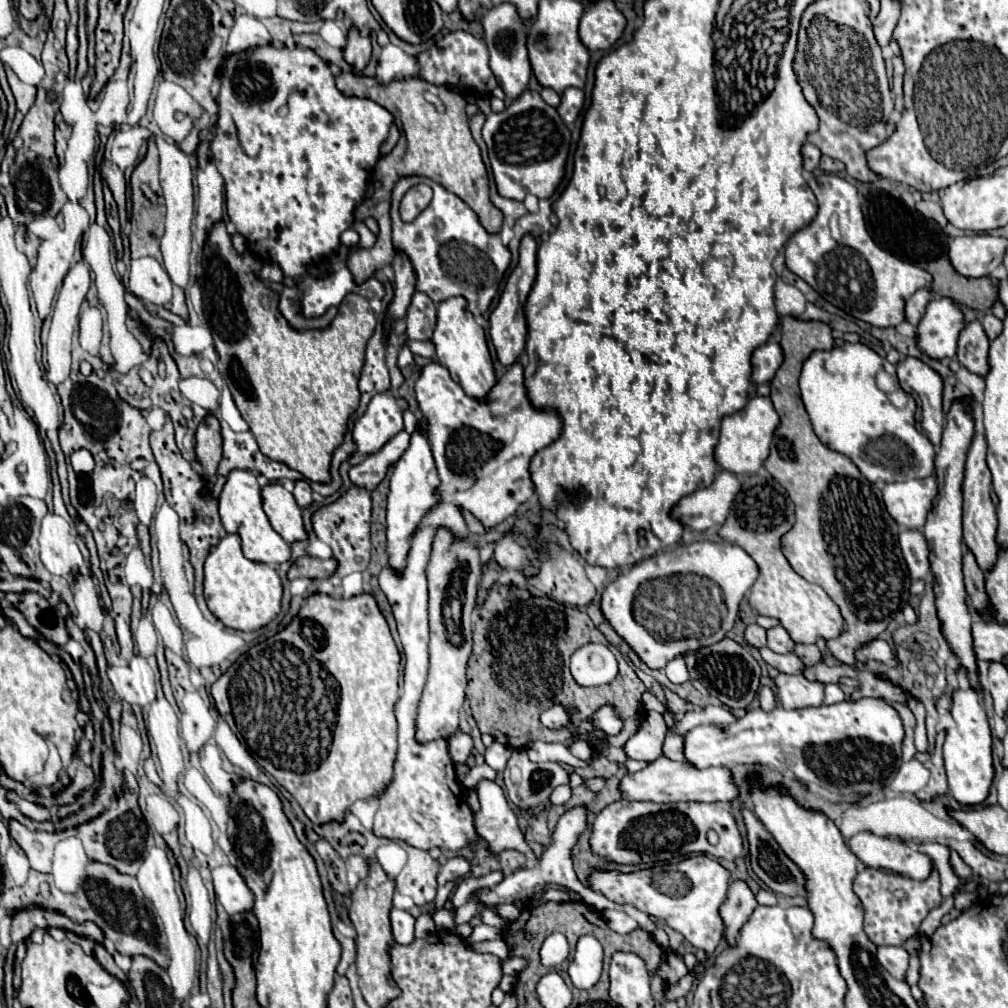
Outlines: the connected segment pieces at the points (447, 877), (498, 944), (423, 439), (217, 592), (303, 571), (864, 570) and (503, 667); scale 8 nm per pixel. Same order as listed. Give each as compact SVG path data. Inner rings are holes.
M456 856L456 858L450 858L438 872L438 884L446 884L446 882L456 882L460 880L462 876L466 876L466 872L470 874L470 862Z
M490 940L490 942L478 942L478 944L472 944L472 948L476 952L490 952L490 954L496 954L498 958L506 960L506 944L502 940Z
M414 432L410 438L408 450L400 456L398 464L394 466L394 474L390 478L390 494L388 494L388 508L386 508L386 522L388 522L388 542L386 542L386 554L388 554L388 566L396 572L402 572L406 566L406 556L410 550L410 538L416 532L420 520L436 506L440 498L436 498L436 486L440 484L434 458L430 452L428 436L426 432Z
M228 534L206 558L204 564L204 596L210 612L228 628L254 632L272 622L280 614L282 582L272 566L256 564L242 554L240 536Z
M302 556L298 558L290 572L288 572L288 578L294 580L294 578L330 578L334 572L336 572L336 566L338 562L334 558L328 558L328 560L320 560L320 558L312 558L312 556Z
M784 316L780 344L784 362L770 382L770 398L782 424L774 434L770 456L764 466L788 490L796 504L796 522L782 538L782 550L794 572L822 586L840 606L846 628L838 640L828 640L826 650L842 664L854 666L854 650L882 634L896 612L910 602L912 580L900 552L898 524L886 512L880 488L868 482L848 456L826 448L818 440L800 398L798 378L806 358L814 350L834 348L830 326Z
M494 582L486 602L482 604L480 610L480 618L482 618L482 626L484 626L484 634L476 634L476 642L474 642L474 650L472 650L472 658L468 662L468 698L470 698L470 706L472 706L472 716L480 728L482 734L490 734L494 736L496 742L508 746L508 748L524 748L526 742L532 740L544 740L544 742L562 742L566 740L574 726L564 728L562 732L550 732L548 728L544 728L538 720L540 712L550 708L552 704L564 704L570 708L576 708L576 726L578 722L582 722L584 718L588 718L590 714L594 714L602 704L612 704L622 720L624 720L624 728L618 736L606 736L604 732L596 730L588 736L588 740L592 742L592 746L604 754L606 758L610 758L612 762L624 762L626 754L622 750L624 742L636 732L638 722L640 722L640 712L642 712L642 692L646 690L646 686L642 684L642 680L636 676L636 672L630 668L630 664L624 660L624 656L616 650L618 654L618 678L614 678L614 682L606 684L606 686L598 686L598 688L580 688L572 674L570 674L570 656L574 654L576 648L588 644L588 642L602 642L608 648L610 642L604 638L604 634L592 624L592 620L588 618L588 614L580 612L578 608L568 608L564 604L554 602L552 598L536 598L532 596L528 590L522 588L514 588L514 586L506 586L500 582ZM606 736L608 744L602 744L598 738Z

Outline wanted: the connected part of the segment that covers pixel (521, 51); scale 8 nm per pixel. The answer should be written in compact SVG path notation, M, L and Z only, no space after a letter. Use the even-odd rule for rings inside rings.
M512 4L494 6L492 10L482 14L480 22L482 22L482 28L484 28L484 44L490 50L490 68L494 72L500 88L504 90L504 94L514 100L526 90L528 80L532 76L532 68L530 68L530 62L528 62L528 50L526 50L524 22L518 18L516 8Z

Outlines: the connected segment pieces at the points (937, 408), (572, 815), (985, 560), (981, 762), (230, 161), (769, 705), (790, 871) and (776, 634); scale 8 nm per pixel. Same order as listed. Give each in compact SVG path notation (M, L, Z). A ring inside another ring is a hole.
M906 356L896 364L898 380L904 392L920 402L920 424L934 446L940 446L944 430L942 412L942 378L936 370L918 358Z
M582 804L566 810L566 812L560 816L560 820L558 820L556 830L552 832L552 842L544 848L542 856L538 858L538 864L532 866L532 868L526 868L526 870L516 870L514 874L506 876L494 890L484 890L484 892L480 892L478 900L484 902L484 904L488 904L488 906L496 906L496 904L502 904L502 902L514 902L514 900L532 900L534 896L542 894L548 884L556 884L556 886L560 886L560 888L568 888L568 890L580 894L582 900L584 900L588 906L592 906L594 910L598 910L598 912L600 912L600 910L606 910L606 908L624 910L624 912L632 914L632 918L638 922L640 928L644 928L646 932L654 932L656 924L654 924L654 920L652 920L648 914L644 914L644 912L640 912L640 910L636 910L634 906L628 906L628 904L614 904L612 900L604 898L604 894L598 894L598 892L594 892L594 890L590 890L590 888L584 888L584 886L580 884L580 880L576 878L576 872L574 872L574 868L572 868L572 856L570 856L570 852L572 852L574 844L578 842L580 834L586 830L586 818L588 818L588 808L582 806Z
M978 434L974 436L966 458L966 470L964 470L964 482L962 482L962 522L964 522L964 544L974 554L982 572L992 570L998 558L996 508L990 500L990 486L992 486L992 476L986 466L986 442L984 442L984 436Z
M972 688L956 690L952 702L952 718L954 718L954 726L946 732L946 740L944 740L944 766L946 766L948 788L954 800L960 802L962 806L978 806L988 798L994 778L992 750L990 750L992 738L980 702L980 694Z
M272 44L268 46L260 46L260 48L252 48L240 54L234 54L228 58L228 70L224 74L220 74L220 94L218 94L218 122L216 122L216 134L214 140L210 143L211 156L216 168L220 170L224 184L226 184L226 206L228 206L228 216L234 222L236 230L246 238L246 246L248 252L252 256L256 256L262 262L276 262L284 276L290 276L298 288L302 288L302 306L300 306L300 314L308 316L308 318L320 318L330 306L338 306L342 302L342 298L348 292L358 292L364 298L384 298L384 284L376 278L368 278L366 282L356 282L352 274L344 274L344 276L312 276L310 268L320 262L324 256L328 258L332 252L336 252L340 248L340 234L344 230L348 230L354 222L354 210L356 206L364 200L366 194L366 182L368 182L368 170L374 168L374 164L380 158L380 144L388 138L388 128L392 124L392 114L388 110L384 110L382 106L378 106L372 100L360 100L360 98L346 98L334 84L334 76L328 68L328 64L312 50L308 48L296 48L296 50L288 50L288 48L274 48ZM232 128L236 128L238 132L238 142L240 148L232 148Z
M762 686L760 688L760 708L762 710L772 710L776 706L776 698L774 698L774 692L770 686Z
M742 810L750 842L750 862L756 876L774 892L794 896L804 894L804 876L796 864L780 850L752 810Z
M780 624L774 628L768 628L766 634L768 634L768 648L770 650L774 650L778 654L788 654L794 650L792 638L788 638L788 632Z

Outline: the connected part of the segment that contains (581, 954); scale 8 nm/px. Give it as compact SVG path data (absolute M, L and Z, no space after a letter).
M580 938L576 946L576 970L570 970L576 988L592 988L602 972L602 946L596 938Z

